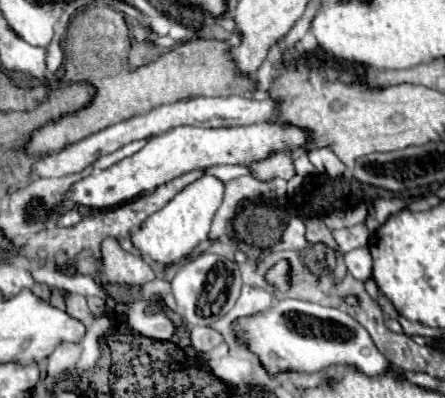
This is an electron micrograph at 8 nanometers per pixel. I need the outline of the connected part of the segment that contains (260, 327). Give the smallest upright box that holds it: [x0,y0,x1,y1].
[234,299,390,375]

